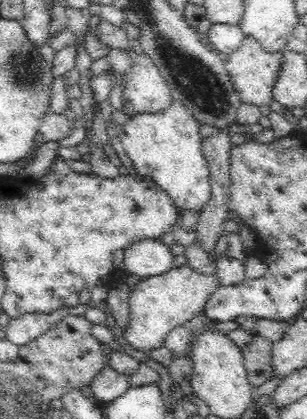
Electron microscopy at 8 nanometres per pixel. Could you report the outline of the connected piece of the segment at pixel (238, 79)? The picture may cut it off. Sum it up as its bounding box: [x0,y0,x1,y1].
[225,35,286,107]

